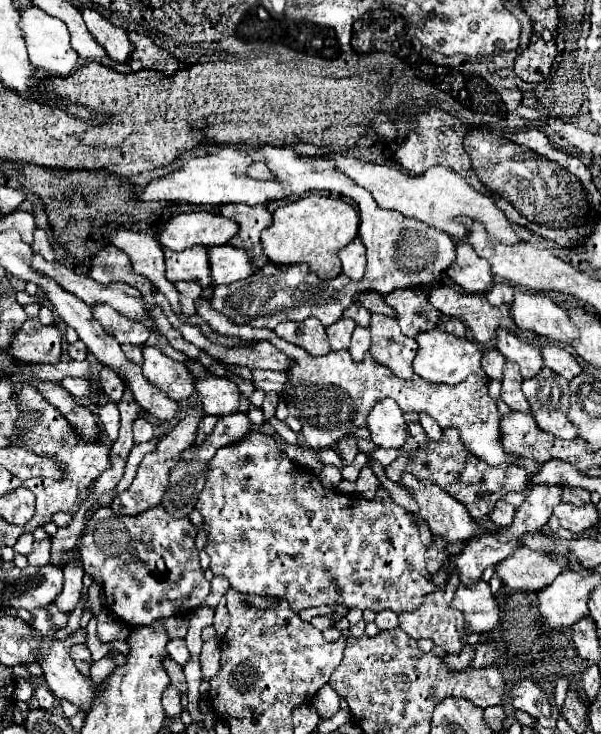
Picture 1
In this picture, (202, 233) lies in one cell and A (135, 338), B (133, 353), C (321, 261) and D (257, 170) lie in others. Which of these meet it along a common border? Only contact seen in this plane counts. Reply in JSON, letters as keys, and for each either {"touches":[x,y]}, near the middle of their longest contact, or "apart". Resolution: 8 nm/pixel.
{"A":"apart","B":"apart","C":"apart","D":"apart"}

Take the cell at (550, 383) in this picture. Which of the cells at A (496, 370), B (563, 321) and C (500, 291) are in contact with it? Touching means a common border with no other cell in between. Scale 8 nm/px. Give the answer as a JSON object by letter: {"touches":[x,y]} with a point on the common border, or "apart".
{"A":"apart","B":"apart","C":"apart"}

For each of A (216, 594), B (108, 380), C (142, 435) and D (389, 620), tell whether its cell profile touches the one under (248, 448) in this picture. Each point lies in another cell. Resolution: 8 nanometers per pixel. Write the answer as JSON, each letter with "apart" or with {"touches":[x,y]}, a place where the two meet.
{"A":{"touches":[224,577]},"B":"apart","C":"apart","D":{"touches":[388,609]}}

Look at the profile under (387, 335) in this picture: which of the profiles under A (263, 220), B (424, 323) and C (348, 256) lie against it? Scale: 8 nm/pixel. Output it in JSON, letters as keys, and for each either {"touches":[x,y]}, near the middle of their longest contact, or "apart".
{"A":"apart","B":{"touches":[402,330]},"C":"apart"}

